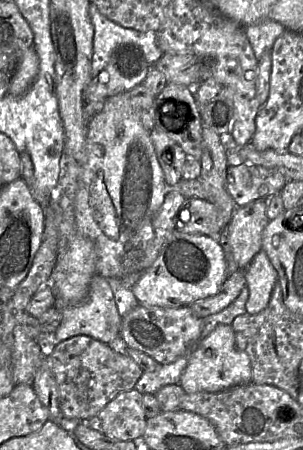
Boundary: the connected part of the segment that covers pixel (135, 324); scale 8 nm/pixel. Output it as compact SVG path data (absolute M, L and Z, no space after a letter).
M138 304L122 317L120 335L128 348L141 351L160 364L177 360L194 343L199 343L203 319L194 314L190 306L152 307Z

